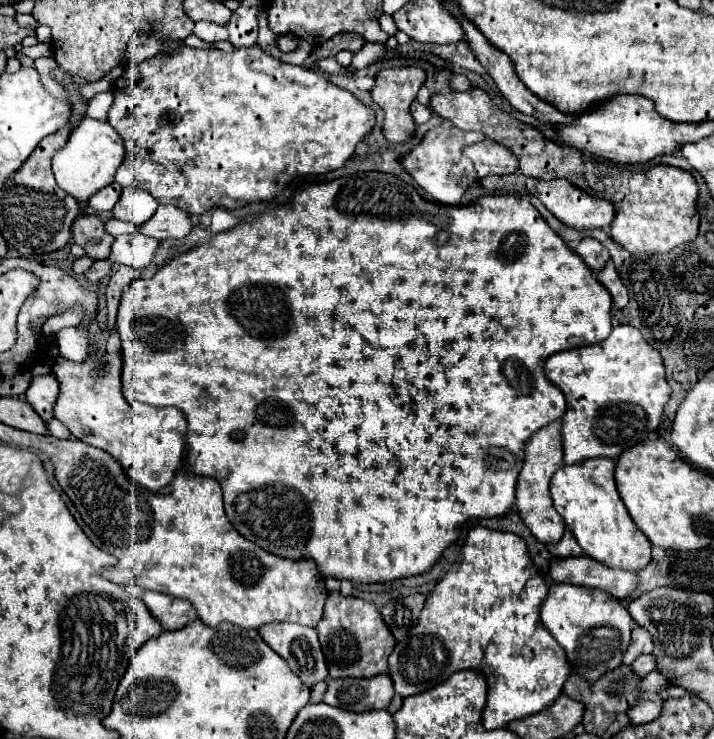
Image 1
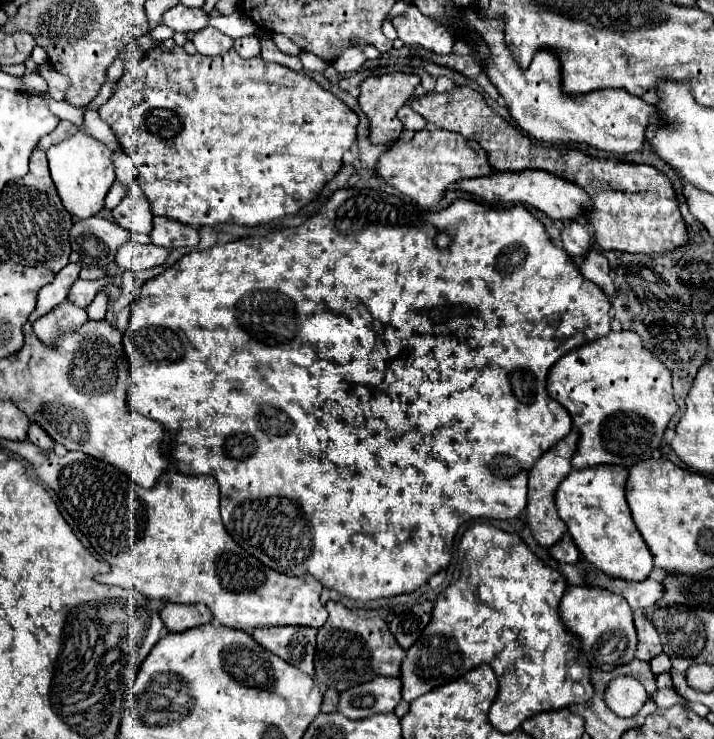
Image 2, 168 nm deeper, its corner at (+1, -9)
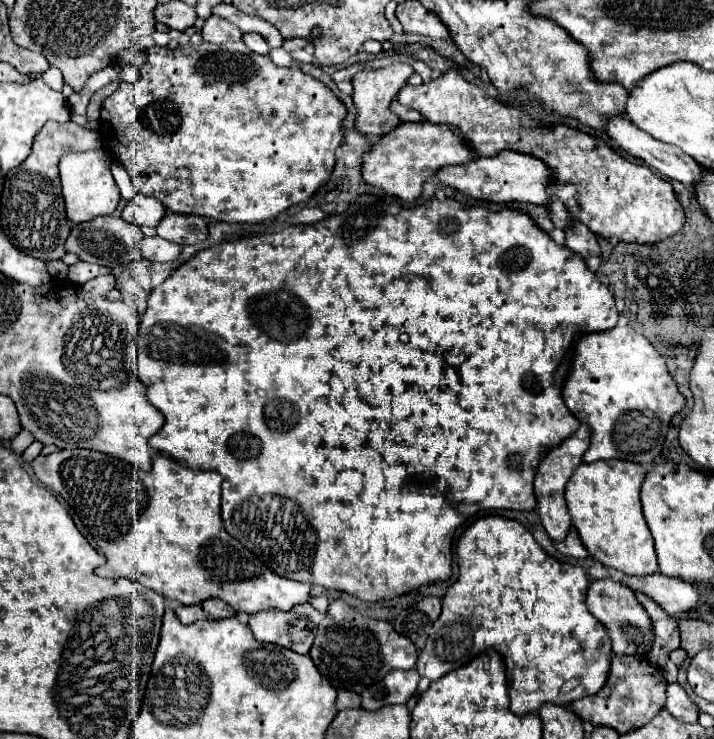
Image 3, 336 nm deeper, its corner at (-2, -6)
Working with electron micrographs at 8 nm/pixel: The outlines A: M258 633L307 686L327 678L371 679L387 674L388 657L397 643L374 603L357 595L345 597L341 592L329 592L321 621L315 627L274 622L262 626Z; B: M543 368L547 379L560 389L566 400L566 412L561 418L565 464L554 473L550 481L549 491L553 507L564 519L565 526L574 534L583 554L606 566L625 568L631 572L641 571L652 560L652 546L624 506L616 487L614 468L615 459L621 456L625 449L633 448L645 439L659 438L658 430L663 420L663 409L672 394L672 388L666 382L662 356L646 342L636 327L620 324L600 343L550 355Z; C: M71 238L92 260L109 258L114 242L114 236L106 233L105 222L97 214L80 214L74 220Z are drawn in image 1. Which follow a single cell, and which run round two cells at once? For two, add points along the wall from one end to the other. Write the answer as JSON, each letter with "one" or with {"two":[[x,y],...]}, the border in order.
{"A":{"two":[[315,627],[322,652],[329,677]]},"B":{"two":[[614,460],[606,456],[598,456],[580,460],[576,463],[565,464]]},"C":"one"}

